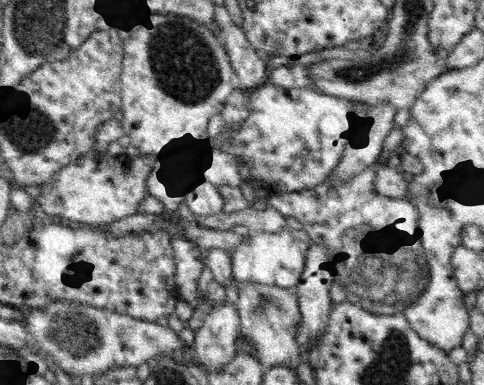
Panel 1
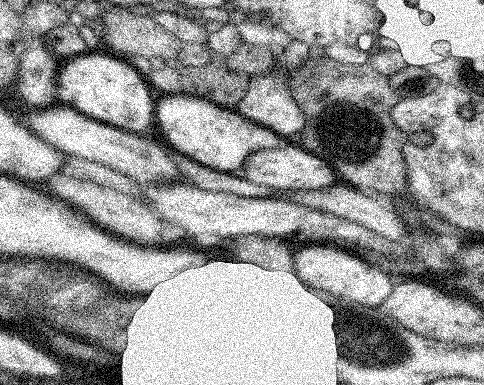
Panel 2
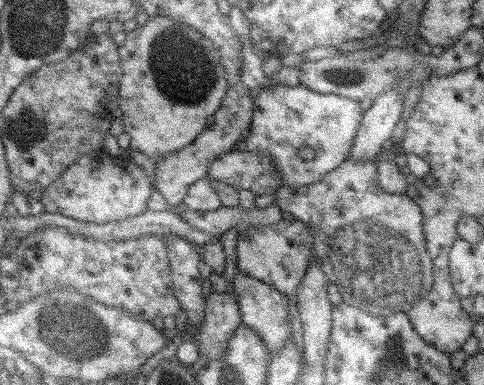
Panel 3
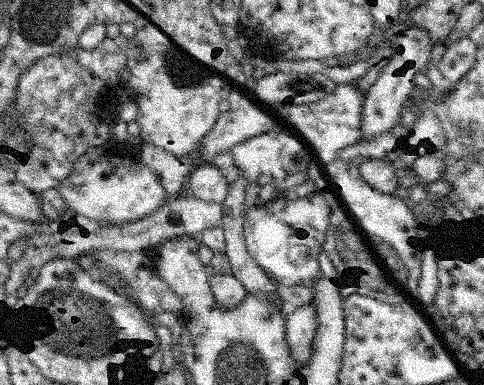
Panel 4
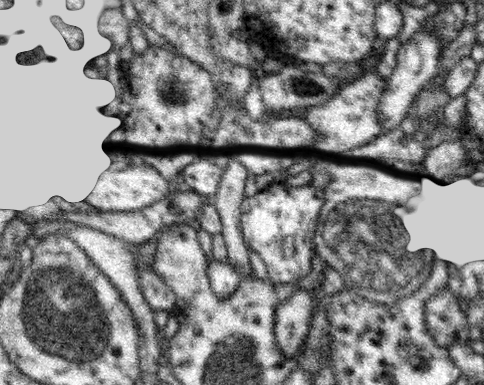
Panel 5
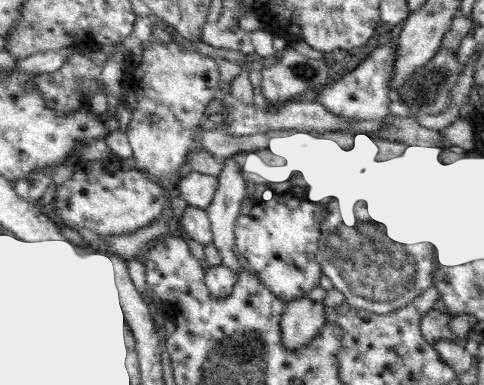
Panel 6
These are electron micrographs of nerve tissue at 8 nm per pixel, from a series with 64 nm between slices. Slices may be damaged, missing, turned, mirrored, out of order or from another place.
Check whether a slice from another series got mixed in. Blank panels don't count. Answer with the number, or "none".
2

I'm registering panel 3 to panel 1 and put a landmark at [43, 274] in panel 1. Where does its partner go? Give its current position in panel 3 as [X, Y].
[43, 274]

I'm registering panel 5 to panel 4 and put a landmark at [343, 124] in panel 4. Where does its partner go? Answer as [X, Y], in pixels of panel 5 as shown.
[353, 130]

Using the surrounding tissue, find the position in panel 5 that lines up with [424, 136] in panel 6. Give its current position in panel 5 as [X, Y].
[423, 149]

